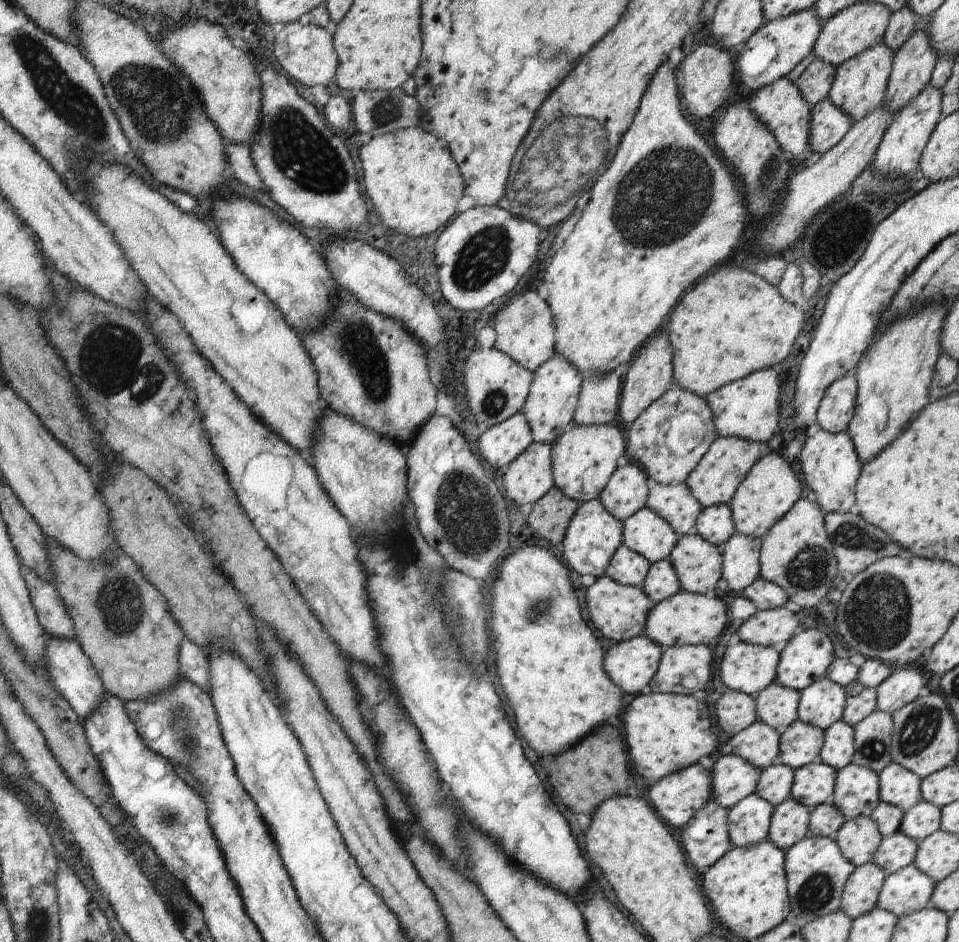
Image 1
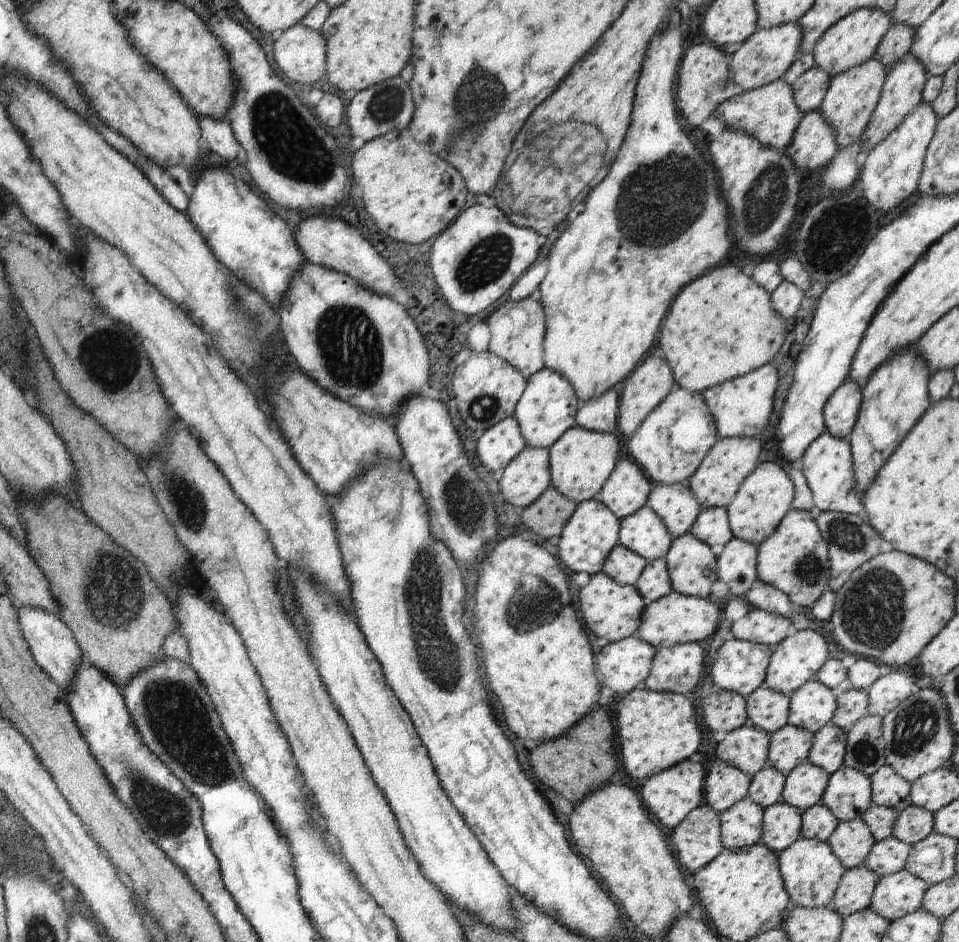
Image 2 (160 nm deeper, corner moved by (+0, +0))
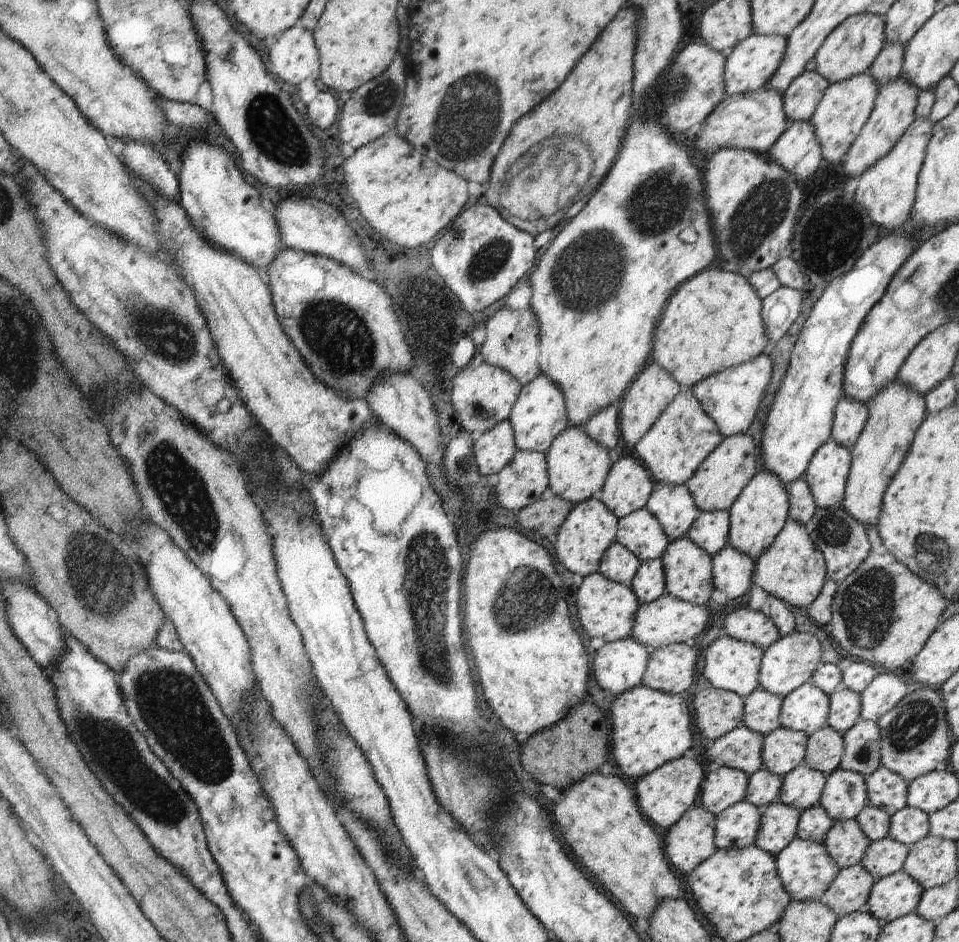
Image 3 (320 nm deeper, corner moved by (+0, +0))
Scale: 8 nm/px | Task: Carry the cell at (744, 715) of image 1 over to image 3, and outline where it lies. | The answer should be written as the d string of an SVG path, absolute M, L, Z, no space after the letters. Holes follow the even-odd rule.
M706 688L692 702L696 726L704 738L716 740L743 724L743 698L719 688Z

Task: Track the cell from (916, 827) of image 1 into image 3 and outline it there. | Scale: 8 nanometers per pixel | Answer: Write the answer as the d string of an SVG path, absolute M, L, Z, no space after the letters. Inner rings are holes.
M906 805L902 810L891 815L890 838L908 846L928 836L930 834L927 812Z

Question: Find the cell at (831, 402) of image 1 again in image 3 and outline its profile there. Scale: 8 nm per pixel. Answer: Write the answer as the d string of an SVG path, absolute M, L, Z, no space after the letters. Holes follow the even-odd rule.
M844 396L835 406L831 438L850 450L856 444L868 417L869 408L866 403Z

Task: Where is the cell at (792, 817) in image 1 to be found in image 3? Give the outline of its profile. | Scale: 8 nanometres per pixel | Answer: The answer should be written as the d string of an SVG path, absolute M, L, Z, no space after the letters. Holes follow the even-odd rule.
M770 803L762 809L759 829L753 845L776 856L797 836L801 810L782 804Z

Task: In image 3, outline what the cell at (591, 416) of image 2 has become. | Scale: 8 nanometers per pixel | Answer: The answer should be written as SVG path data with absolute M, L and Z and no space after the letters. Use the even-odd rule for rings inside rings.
M608 405L599 410L592 418L589 418L582 427L590 438L605 446L609 451L616 450L621 435L618 417L619 413L616 406Z

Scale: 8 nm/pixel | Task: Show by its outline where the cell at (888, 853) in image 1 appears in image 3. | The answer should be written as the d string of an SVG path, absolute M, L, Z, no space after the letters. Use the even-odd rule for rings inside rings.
M890 838L871 842L859 865L877 881L895 872L902 871L909 850L905 844Z

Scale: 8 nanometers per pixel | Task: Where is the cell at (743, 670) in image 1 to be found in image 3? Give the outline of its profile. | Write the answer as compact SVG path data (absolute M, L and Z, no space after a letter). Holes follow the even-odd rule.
M723 633L706 648L704 678L716 688L736 693L744 698L759 687L759 670L763 652L759 646L739 641Z

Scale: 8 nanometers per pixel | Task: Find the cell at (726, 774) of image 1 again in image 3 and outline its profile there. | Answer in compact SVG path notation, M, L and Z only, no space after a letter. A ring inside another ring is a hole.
M719 767L706 774L700 786L700 802L713 815L744 801L749 775L742 770Z

